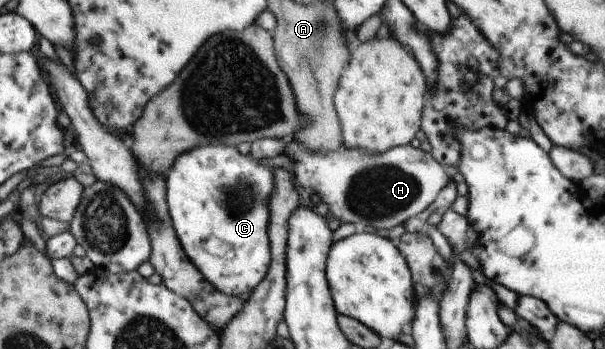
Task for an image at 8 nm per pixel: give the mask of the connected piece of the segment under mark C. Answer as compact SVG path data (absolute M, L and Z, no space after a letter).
M201 146L178 158L166 184L170 216L190 260L222 294L248 297L270 262L266 198L274 188L272 168L242 156L235 146Z

